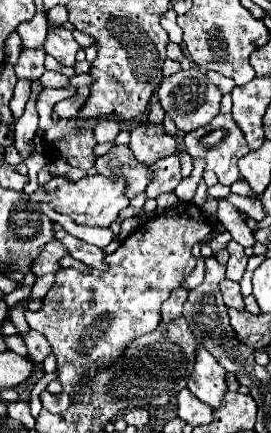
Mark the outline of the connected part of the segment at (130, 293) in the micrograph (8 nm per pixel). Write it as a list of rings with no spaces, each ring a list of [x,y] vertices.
[[[179,203],[177,207],[155,215],[151,221],[139,225],[135,233],[131,233],[115,253],[107,255],[107,263],[111,263],[111,271],[91,271],[81,273],[75,269],[61,269],[55,273],[55,283],[51,285],[49,293],[41,301],[39,311],[25,311],[27,323],[31,329],[43,333],[51,347],[53,355],[57,357],[57,381],[63,385],[61,393],[49,393],[47,389],[39,395],[43,409],[51,413],[63,413],[71,407],[71,391],[79,385],[87,385],[95,379],[97,371],[113,367],[125,353],[127,345],[133,343],[137,337],[155,331],[161,321],[159,309],[161,303],[171,295],[173,289],[181,287],[181,283],[193,273],[195,257],[191,253],[193,243],[205,239],[211,231],[211,223],[205,213],[193,203]]]

